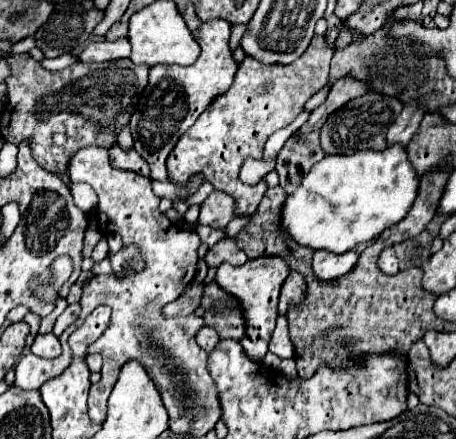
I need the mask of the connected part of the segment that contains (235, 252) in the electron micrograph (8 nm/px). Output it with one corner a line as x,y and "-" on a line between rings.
225,236
217,244
211,247
205,254
204,261
207,262
207,266
219,266
221,262
229,262
233,266
241,266
247,262
247,254
245,250
239,248
237,244
237,238
233,236

